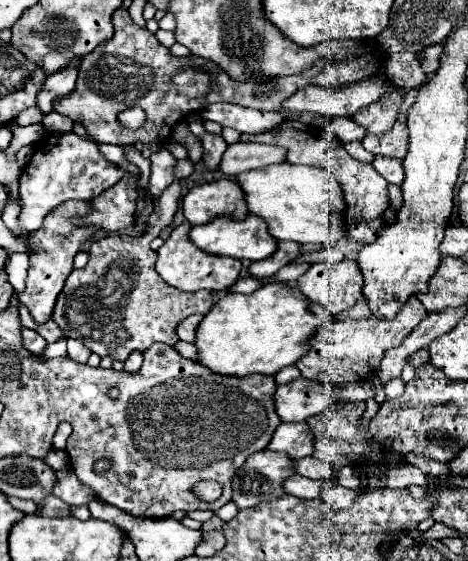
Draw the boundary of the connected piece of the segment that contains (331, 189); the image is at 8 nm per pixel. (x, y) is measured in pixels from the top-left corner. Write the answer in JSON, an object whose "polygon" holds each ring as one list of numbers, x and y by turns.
{"polygon":[[278,163,256,171,240,173,236,181,240,187,244,187,248,215,262,217,274,239,298,241,298,243,324,243,324,245,344,239,346,223,344,223,342,189,328,171,308,165,306,177,302,177,302,165]]}

